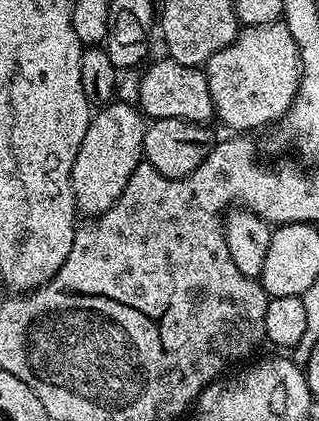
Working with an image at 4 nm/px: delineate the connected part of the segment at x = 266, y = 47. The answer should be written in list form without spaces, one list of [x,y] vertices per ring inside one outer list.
[[[280,20],[273,24],[257,24],[243,26],[239,34],[221,52],[213,52],[213,56],[205,63],[205,73],[209,84],[209,96],[213,96],[215,118],[223,121],[231,132],[255,132],[270,122],[278,123],[293,104],[299,91],[299,78],[303,67],[299,64],[299,49],[293,40],[293,32],[289,32],[286,22]]]

